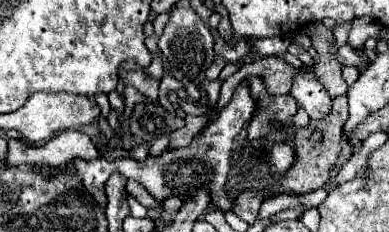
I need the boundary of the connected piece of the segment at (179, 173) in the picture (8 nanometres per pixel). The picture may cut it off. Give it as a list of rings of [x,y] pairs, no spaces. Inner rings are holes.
[[[237,86],[231,102],[207,124],[207,128],[185,148],[177,148],[177,150],[165,150],[159,156],[149,156],[141,162],[131,160],[131,158],[117,158],[117,160],[105,160],[105,158],[95,158],[95,160],[81,160],[75,158],[75,170],[81,176],[85,188],[95,196],[97,203],[105,209],[107,204],[106,195],[103,195],[103,184],[107,182],[107,178],[115,172],[119,172],[125,178],[135,178],[139,184],[143,184],[147,188],[147,192],[157,200],[163,202],[171,196],[181,198],[181,202],[185,202],[189,196],[195,194],[195,190],[205,188],[207,184],[211,184],[213,176],[223,176],[225,178],[215,178],[215,180],[225,180],[227,182],[227,174],[231,168],[229,156],[231,156],[231,148],[233,148],[233,140],[239,136],[239,132],[243,130],[243,126],[247,124],[247,120],[251,120],[255,110],[255,102],[249,94],[247,86]],[[177,182],[199,182],[199,184],[177,184]]]

